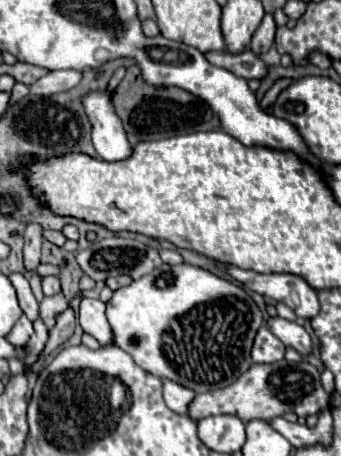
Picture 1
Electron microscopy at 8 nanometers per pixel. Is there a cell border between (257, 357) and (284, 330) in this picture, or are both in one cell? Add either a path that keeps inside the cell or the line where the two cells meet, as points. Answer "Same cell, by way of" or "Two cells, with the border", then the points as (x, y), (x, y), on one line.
Two cells, with the border (264, 323), (287, 348)

